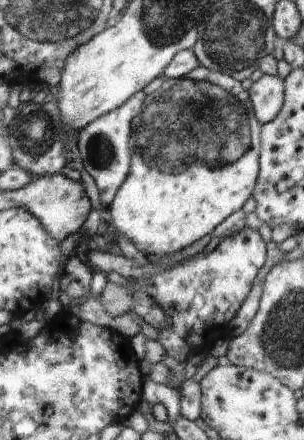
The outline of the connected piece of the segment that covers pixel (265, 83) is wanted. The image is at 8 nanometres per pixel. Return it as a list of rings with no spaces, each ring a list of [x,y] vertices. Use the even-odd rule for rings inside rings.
[[[263,75],[258,81],[253,82],[248,92],[254,116],[261,126],[274,120],[280,112],[284,91],[283,79],[279,75]]]

